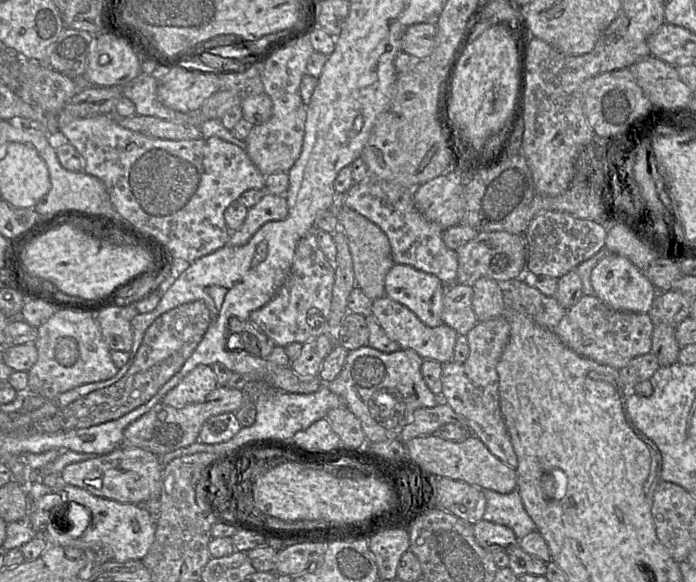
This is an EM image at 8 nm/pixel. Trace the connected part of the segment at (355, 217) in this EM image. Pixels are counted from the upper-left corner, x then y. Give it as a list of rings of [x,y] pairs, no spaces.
[[[337,195],[332,207],[329,209],[338,221],[338,227],[346,235],[356,279],[356,286],[374,301],[385,295],[385,277],[394,265],[391,247],[386,234],[374,223],[361,214],[348,208],[342,201],[343,195]]]

